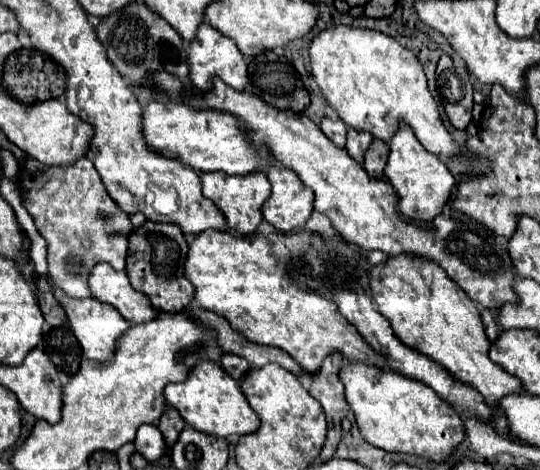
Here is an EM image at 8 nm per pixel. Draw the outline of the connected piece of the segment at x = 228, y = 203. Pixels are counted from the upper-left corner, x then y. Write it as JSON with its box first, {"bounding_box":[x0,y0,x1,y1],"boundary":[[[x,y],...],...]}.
{"bounding_box":[200,172,270,234],"boundary":[[[204,172],[200,174],[202,180],[202,192],[206,198],[210,198],[216,208],[224,214],[228,232],[232,234],[254,234],[258,226],[262,224],[262,214],[260,208],[262,204],[270,198],[270,182],[266,174],[262,172],[252,172],[246,176],[228,176],[224,172]]]}

